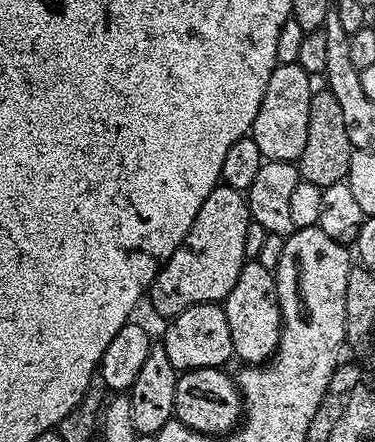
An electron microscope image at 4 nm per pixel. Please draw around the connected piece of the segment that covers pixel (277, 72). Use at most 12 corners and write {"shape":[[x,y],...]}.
{"shape":[[276,65],[249,131],[266,161],[298,163],[312,75]]}

